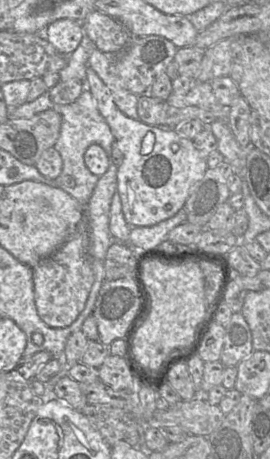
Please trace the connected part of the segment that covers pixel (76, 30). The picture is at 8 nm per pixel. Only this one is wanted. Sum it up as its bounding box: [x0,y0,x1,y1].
[43,19,84,56]

